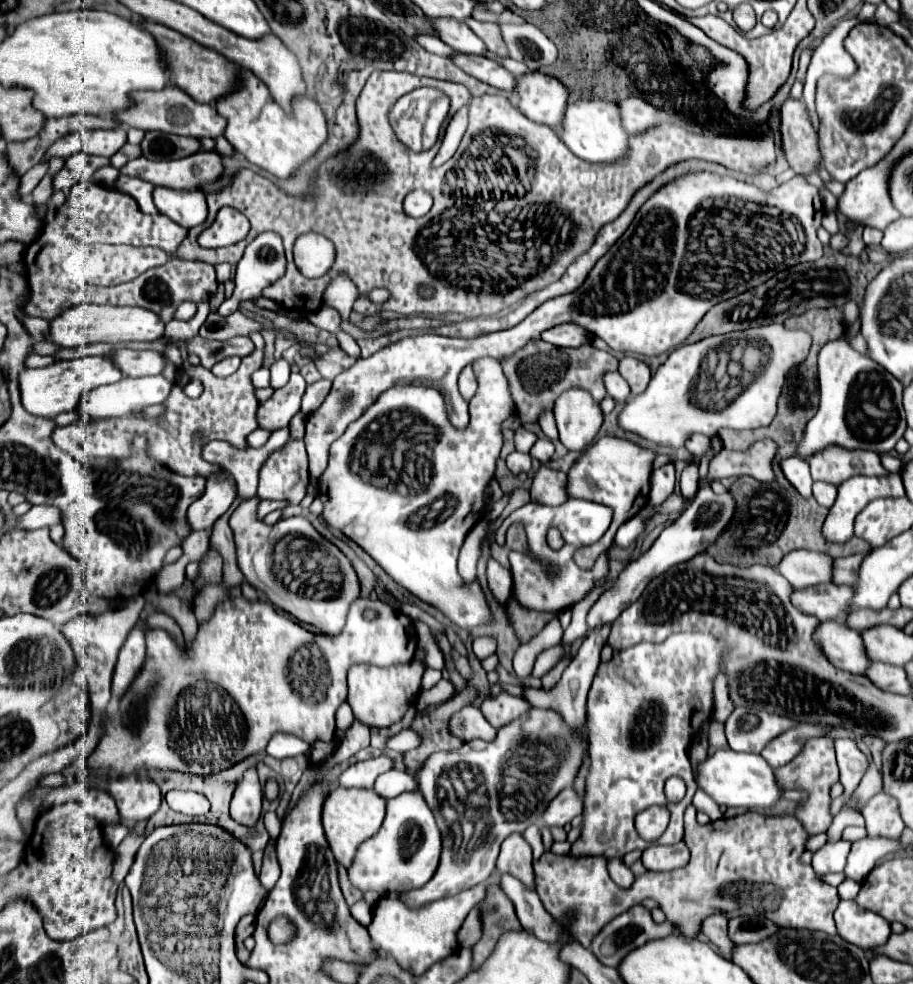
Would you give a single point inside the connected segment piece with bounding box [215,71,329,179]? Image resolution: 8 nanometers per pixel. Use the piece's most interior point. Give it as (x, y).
(257, 127)

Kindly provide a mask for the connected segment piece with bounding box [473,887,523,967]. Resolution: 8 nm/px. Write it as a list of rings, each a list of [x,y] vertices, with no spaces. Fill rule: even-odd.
[[[487,887],[487,897],[481,901],[483,913],[483,937],[473,947],[473,963],[481,967],[493,953],[499,937],[505,931],[521,931],[521,923],[515,915],[515,907],[499,887]]]

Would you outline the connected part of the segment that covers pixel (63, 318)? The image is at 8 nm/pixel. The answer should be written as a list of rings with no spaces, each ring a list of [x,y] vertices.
[[[77,305],[63,311],[49,325],[47,339],[61,347],[79,347],[87,343],[121,343],[121,341],[155,341],[165,335],[165,323],[153,311],[143,307],[109,307]]]

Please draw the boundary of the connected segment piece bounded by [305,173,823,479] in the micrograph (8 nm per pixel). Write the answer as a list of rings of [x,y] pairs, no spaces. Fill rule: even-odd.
[[[693,173],[675,179],[673,183],[659,189],[635,215],[629,229],[615,241],[615,245],[595,263],[589,271],[587,279],[573,293],[565,293],[553,297],[539,305],[531,315],[527,315],[519,325],[495,331],[487,335],[479,335],[475,339],[459,339],[459,337],[443,337],[435,333],[421,333],[403,337],[369,359],[359,359],[351,369],[337,375],[327,399],[321,405],[321,411],[313,411],[309,415],[309,423],[305,429],[305,447],[309,453],[309,475],[319,479],[327,469],[329,447],[335,439],[343,435],[347,425],[363,415],[363,411],[391,385],[395,383],[423,383],[437,389],[449,397],[451,401],[451,421],[455,427],[465,427],[469,423],[469,403],[459,395],[457,377],[465,365],[481,357],[493,357],[495,361],[503,361],[505,357],[513,357],[517,349],[523,349],[529,341],[541,339],[541,333],[549,327],[557,327],[563,323],[583,325],[589,333],[601,337],[613,351],[621,351],[625,355],[661,355],[669,349],[679,347],[697,327],[697,321],[705,317],[705,313],[729,297],[737,297],[761,283],[765,283],[775,273],[789,269],[797,263],[809,263],[823,257],[823,245],[817,239],[817,229],[823,219],[823,203],[815,203],[819,199],[817,187],[809,185],[803,175],[795,175],[791,181],[783,183],[773,191],[761,191],[743,181],[735,181],[731,177],[719,177],[713,173]]]

